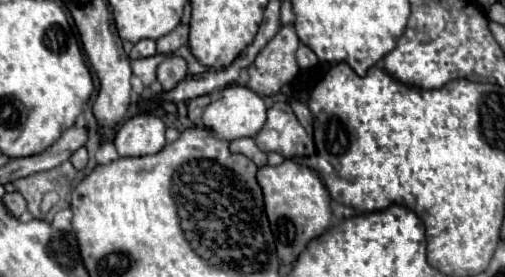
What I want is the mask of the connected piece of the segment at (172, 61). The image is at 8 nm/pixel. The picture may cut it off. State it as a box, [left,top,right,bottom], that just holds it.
[157,55,187,91]

